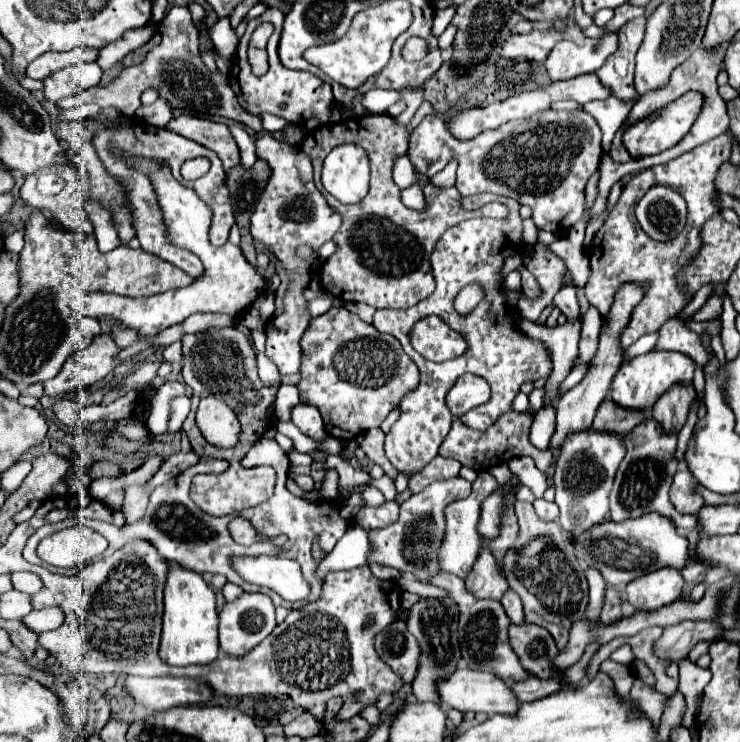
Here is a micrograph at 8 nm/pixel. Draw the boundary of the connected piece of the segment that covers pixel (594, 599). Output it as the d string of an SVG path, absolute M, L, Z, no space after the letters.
M586 569L586 577L588 577L588 585L590 585L590 611L586 613L586 619L588 621L598 621L600 605L604 601L606 583L600 577L600 571L598 569Z

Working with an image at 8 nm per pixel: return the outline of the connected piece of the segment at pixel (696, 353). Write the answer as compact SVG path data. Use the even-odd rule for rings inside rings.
M670 317L658 331L658 343L656 349L664 351L680 351L696 361L696 365L704 365L708 361L708 353L704 351L700 337L686 327L688 319L682 317Z

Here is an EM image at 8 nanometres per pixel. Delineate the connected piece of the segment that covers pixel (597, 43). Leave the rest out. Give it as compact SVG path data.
M606 31L600 39L586 37L582 43L564 39L556 43L546 59L546 71L552 81L574 79L584 73L596 73L604 61L618 49L618 33Z

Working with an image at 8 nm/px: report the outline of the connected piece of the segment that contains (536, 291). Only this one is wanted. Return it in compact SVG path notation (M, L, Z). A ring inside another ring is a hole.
M520 265L516 271L522 275L522 291L524 291L524 295L528 299L538 299L542 295L542 289L540 289L538 281L532 277L532 273L524 265Z

